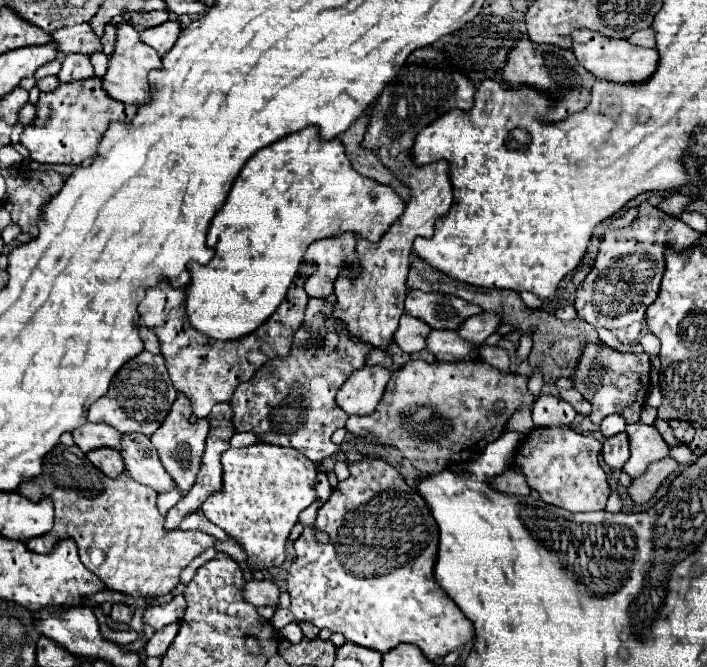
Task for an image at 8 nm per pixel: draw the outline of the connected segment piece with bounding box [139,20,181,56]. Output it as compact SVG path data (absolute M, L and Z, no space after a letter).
M169 20L169 22L165 22L165 24L159 24L159 26L141 30L141 32L139 32L139 38L141 38L147 46L155 48L155 50L163 56L165 52L169 52L169 50L173 48L173 44L175 44L177 38L179 38L179 32L181 32L179 22L171 22L171 20Z

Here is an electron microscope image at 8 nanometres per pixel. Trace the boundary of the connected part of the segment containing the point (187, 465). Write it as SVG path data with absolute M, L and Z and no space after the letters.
M177 396L175 404L171 406L171 412L163 420L163 424L157 428L157 432L151 436L151 442L157 448L163 468L169 472L169 476L173 478L173 482L177 484L177 488L183 494L187 494L191 490L191 486L195 484L197 472L201 468L201 456L205 450L207 432L209 432L209 422L207 420L193 420L189 400L185 400L185 396Z

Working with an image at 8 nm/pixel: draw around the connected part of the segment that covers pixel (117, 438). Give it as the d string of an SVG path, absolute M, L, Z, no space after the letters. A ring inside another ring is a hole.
M83 424L71 432L75 444L87 454L95 448L117 448L121 444L121 434L107 424Z

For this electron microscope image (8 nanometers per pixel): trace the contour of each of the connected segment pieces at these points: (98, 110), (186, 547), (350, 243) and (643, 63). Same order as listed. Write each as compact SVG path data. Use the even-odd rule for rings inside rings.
M89 78L81 84L59 84L57 90L39 96L35 120L25 126L21 144L31 152L31 158L41 164L79 166L83 160L97 156L97 144L113 120L113 114L121 118L129 116L129 112L125 114L125 108L125 104L105 96L99 78Z
M57 444L57 446L55 446L55 448L43 458L43 472L41 472L37 478L33 478L29 484L21 484L19 494L25 496L27 500L39 500L39 498L47 496L47 498L53 500L53 506L55 506L55 524L53 524L53 528L51 528L45 536L37 536L37 538L33 538L33 540L27 540L25 546L27 546L31 552L37 552L37 554L49 554L49 552L55 548L55 544L57 544L59 540L71 538L71 540L75 540L75 544L77 544L77 548L79 548L79 554L81 554L83 564L85 564L91 572L95 572L95 574L101 578L101 582L105 584L107 590L123 592L123 594L129 594L129 596L133 596L133 598L147 598L147 602L149 602L149 598L157 598L157 596L165 596L165 594L169 594L169 592L179 584L179 574L189 566L189 562L191 562L197 554L201 554L203 550L207 550L207 548L211 548L211 546L215 544L215 538L213 538L213 536L203 534L203 532L199 532L199 530L187 530L187 532L183 532L183 530L173 530L173 532L165 532L165 528L163 528L163 520L165 520L165 518L163 518L163 516L159 514L159 510L157 510L157 496L155 496L155 492L153 492L151 488L145 488L145 486L133 482L125 472L123 472L117 480L107 478L101 470L97 470L97 468L87 460L87 456L85 456L77 446Z
M335 236L329 240L317 240L305 254L307 264L315 264L317 272L305 282L305 290L311 298L329 300L333 296L333 284L341 276L345 266L351 266L357 258L355 236Z
M589 30L573 32L573 54L595 78L613 84L643 84L653 76L659 64L659 52L655 48L641 48L627 40L605 40L605 36L597 36L597 32Z

